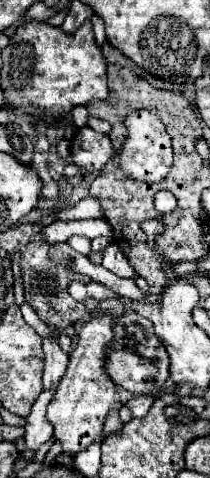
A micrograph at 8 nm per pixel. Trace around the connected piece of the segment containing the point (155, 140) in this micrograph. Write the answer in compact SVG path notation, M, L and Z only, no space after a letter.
M147 110L131 112L127 116L127 120L125 120L125 124L127 124L129 136L125 140L123 150L117 156L121 168L129 176L133 176L135 180L139 180L139 182L161 182L167 176L167 172L169 172L171 164L173 164L171 138L165 132L165 126L161 124L161 120L153 112L147 112Z

